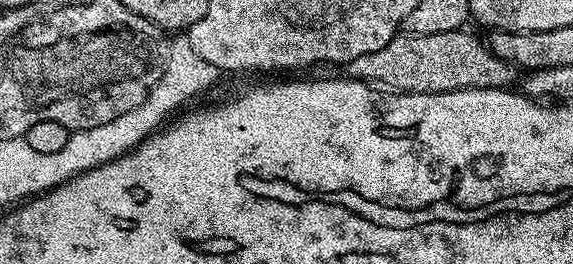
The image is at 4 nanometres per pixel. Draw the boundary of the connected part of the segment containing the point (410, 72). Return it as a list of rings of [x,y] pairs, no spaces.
[[[463,28],[452,32],[436,32],[432,36],[399,32],[395,38],[388,40],[388,44],[384,44],[384,48],[380,48],[380,52],[345,63],[345,77],[361,78],[387,91],[403,94],[439,94],[449,90],[513,87],[515,67],[500,60],[500,56],[491,52],[483,39],[481,42],[468,31]]]

